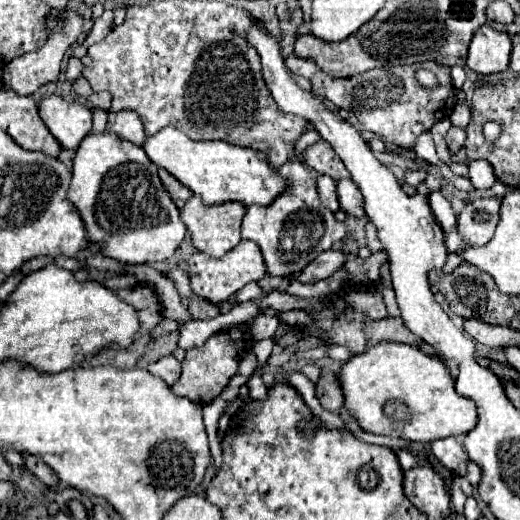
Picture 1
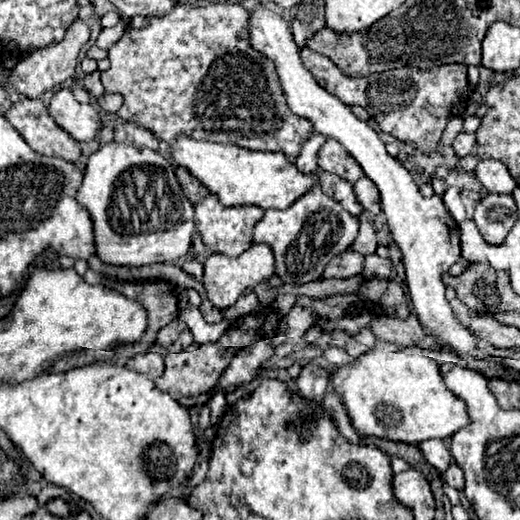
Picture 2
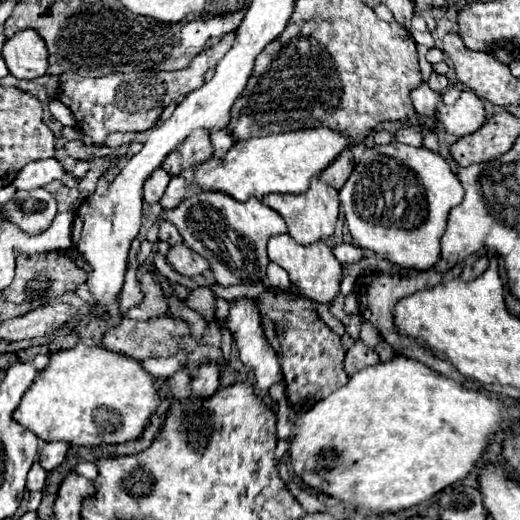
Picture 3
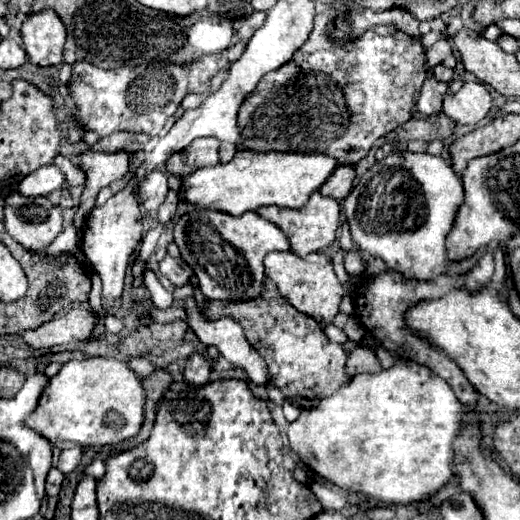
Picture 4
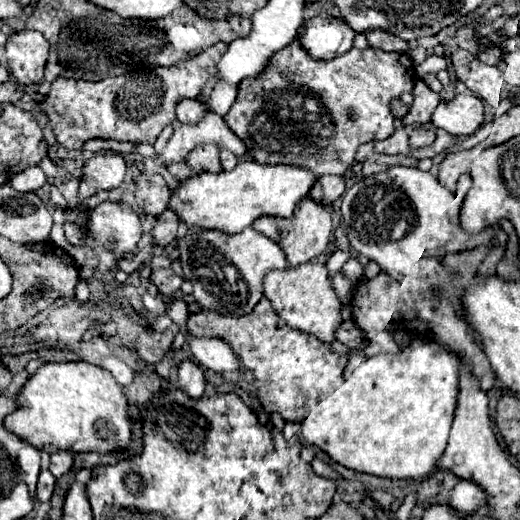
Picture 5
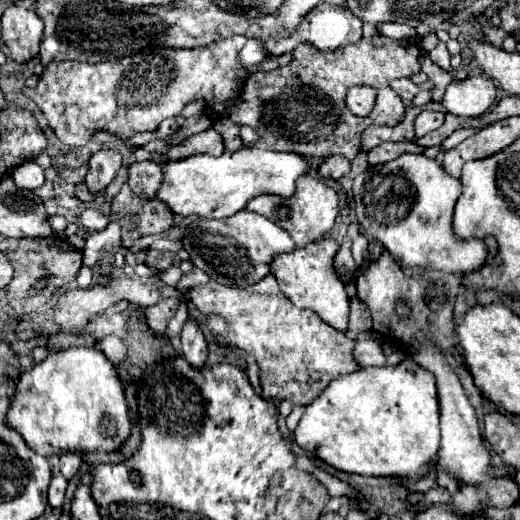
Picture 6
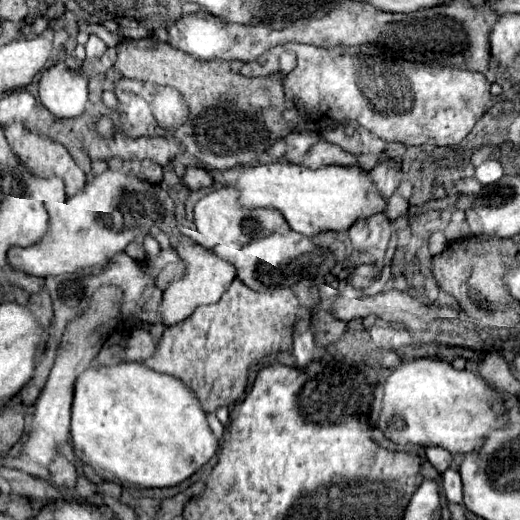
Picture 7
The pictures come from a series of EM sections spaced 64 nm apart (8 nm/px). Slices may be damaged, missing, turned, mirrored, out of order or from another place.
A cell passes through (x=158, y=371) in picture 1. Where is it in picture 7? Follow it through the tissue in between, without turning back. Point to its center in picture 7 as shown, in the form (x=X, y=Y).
(x=137, y=346)

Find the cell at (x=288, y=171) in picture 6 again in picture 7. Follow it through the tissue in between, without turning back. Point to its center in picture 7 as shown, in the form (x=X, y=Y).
(x=315, y=201)

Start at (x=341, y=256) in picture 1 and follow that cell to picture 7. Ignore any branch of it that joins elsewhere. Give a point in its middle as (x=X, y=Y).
(x=363, y=276)

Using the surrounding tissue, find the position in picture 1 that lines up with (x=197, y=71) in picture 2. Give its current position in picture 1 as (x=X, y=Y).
(x=182, y=71)

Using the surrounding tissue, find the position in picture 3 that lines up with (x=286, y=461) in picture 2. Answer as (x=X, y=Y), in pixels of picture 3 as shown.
(x=214, y=475)

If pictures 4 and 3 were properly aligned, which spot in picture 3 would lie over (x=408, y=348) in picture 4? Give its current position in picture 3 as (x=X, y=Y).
(x=405, y=341)

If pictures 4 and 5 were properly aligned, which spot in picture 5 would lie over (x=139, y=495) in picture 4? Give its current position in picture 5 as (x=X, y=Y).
(x=136, y=511)

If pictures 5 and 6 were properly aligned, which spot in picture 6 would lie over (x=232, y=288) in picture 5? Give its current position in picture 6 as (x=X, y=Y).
(x=234, y=261)

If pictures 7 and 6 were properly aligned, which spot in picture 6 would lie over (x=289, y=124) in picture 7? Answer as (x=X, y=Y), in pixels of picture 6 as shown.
(x=242, y=113)

